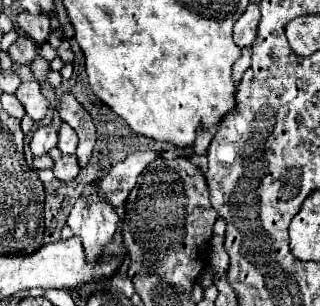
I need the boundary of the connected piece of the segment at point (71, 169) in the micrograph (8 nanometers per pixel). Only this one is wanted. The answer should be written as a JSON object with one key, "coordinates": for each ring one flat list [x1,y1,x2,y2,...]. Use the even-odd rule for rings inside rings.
{"coordinates":[[52,148,50,152,50,158,54,160,54,166,52,166,52,172,58,180,62,182,70,182,78,176,80,168,78,168,78,162,76,162,76,156,68,156,68,154,60,154,58,148]]}

